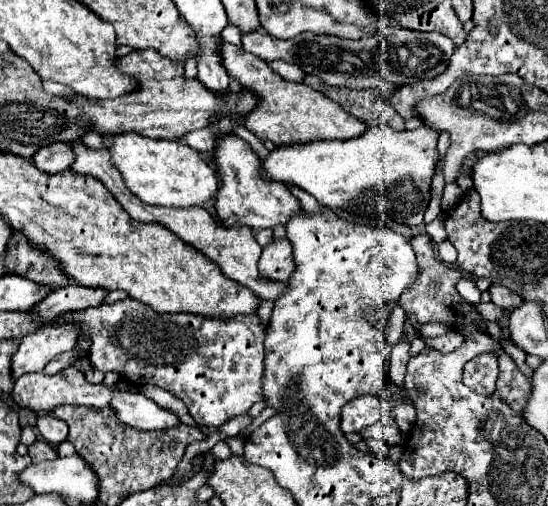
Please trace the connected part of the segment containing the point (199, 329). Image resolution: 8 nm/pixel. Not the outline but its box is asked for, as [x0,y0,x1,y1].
[55,297,265,427]

